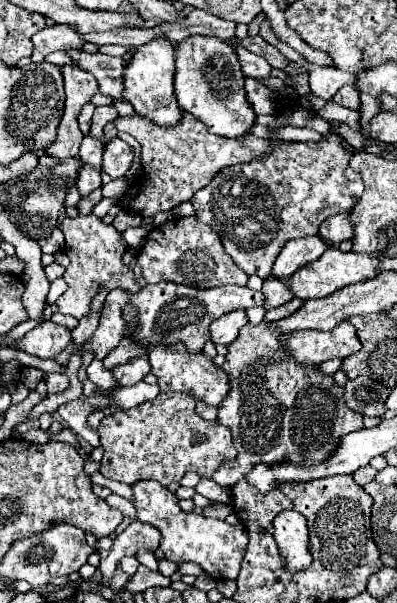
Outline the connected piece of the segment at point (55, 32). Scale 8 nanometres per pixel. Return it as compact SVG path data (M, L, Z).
M55 24L51 28L43 28L33 36L33 56L35 64L43 62L43 58L55 50L69 50L69 48L83 48L87 44L79 30L71 30L71 26Z

